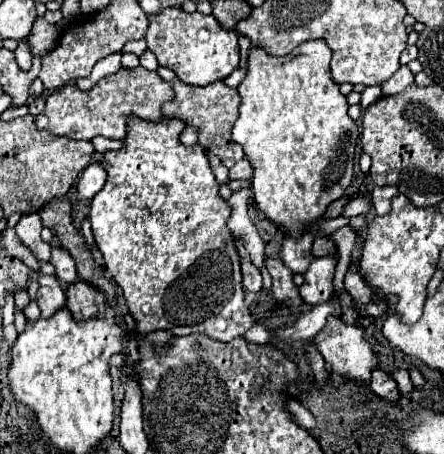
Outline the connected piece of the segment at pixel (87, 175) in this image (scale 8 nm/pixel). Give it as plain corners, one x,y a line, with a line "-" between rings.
91,163
77,181
77,195
79,199
91,199
99,189
103,189
107,181
107,171
99,163

